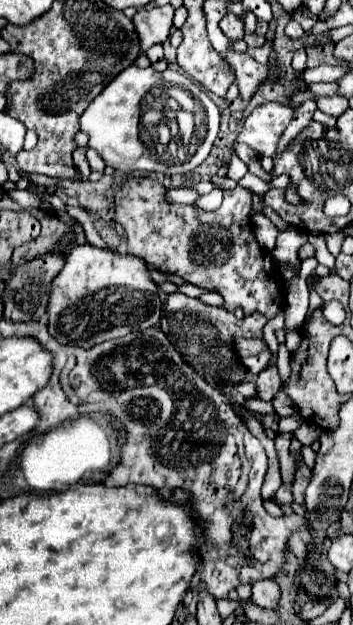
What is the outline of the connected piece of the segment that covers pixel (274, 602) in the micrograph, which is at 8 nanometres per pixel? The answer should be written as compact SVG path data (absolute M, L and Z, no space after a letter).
M270 579L252 583L252 601L264 609L276 609L280 601L280 585Z

